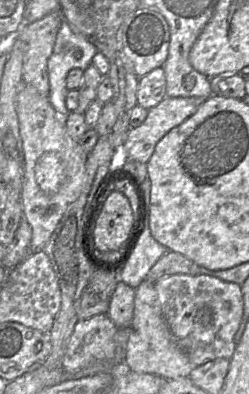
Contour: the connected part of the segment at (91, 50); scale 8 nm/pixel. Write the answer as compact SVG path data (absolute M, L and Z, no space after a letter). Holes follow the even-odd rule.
M62 19L53 52L47 61L50 84L48 98L57 114L62 118L70 113L65 102L68 92L66 86L68 72L73 68L85 71L92 64L92 58L97 52L97 48L91 42L75 33L69 23ZM76 50L82 52L78 59L74 55Z

